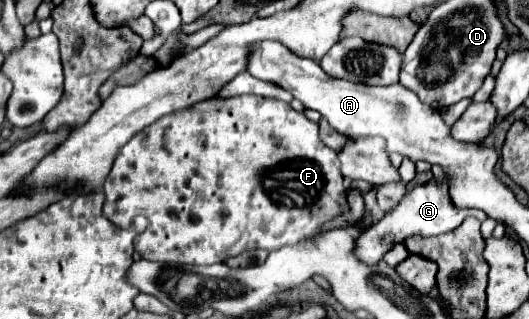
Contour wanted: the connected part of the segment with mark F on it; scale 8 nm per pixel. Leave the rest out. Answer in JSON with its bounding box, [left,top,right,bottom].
[103,96,347,266]

